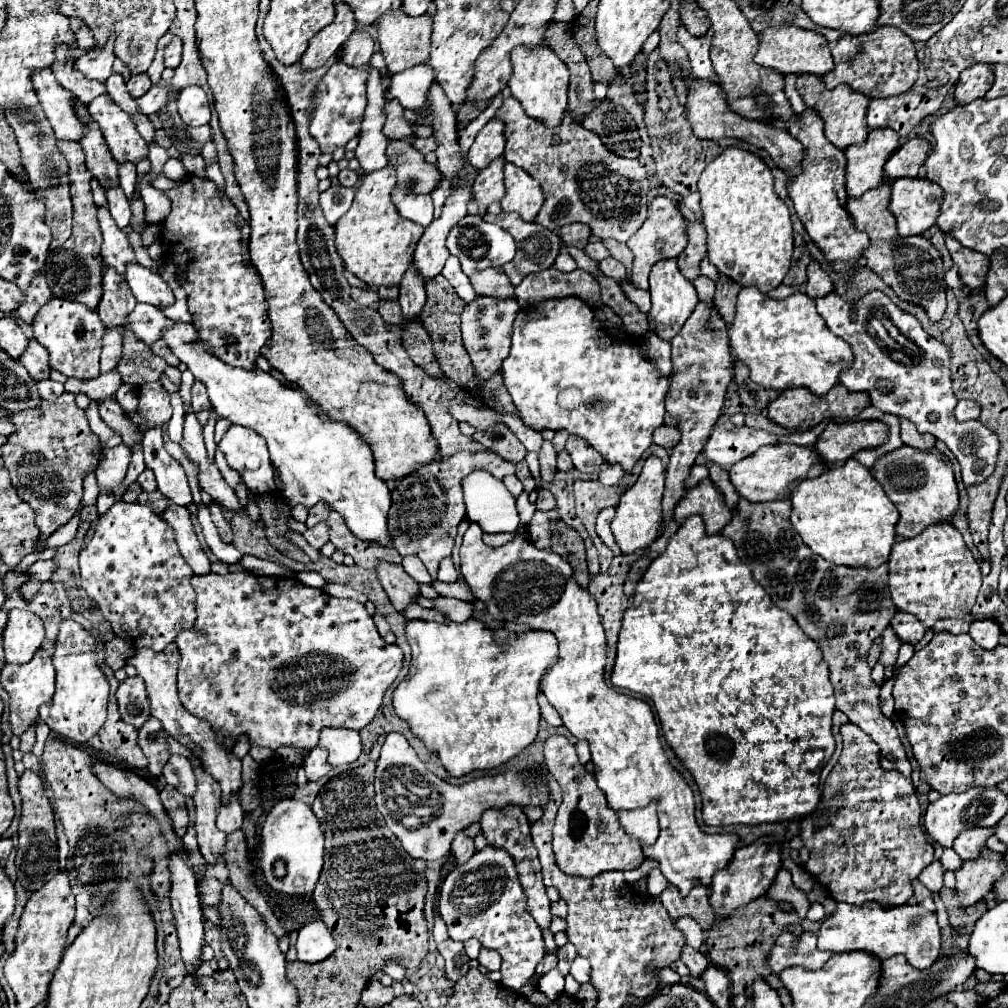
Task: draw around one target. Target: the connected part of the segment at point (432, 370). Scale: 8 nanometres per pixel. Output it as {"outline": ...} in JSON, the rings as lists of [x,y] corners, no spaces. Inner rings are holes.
{"outline":[[[414,321],[410,323],[406,329],[404,329],[404,335],[402,335],[402,343],[410,355],[410,359],[414,363],[418,363],[428,375],[432,377],[442,377],[442,369],[436,361],[436,355],[434,355],[434,347],[432,347],[432,339],[428,335],[428,331],[422,327],[420,321]]]}

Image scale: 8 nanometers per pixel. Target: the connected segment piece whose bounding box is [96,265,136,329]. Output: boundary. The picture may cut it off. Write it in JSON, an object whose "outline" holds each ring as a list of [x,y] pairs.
{"outline":[[[104,265],[104,295],[100,301],[100,307],[96,309],[102,323],[106,327],[122,327],[126,323],[126,317],[132,313],[136,305],[136,299],[124,279],[112,271],[112,267]]]}

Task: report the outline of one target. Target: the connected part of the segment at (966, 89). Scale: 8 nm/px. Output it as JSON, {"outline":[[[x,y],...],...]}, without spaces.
{"outline":[[[976,63],[974,67],[960,73],[960,79],[956,83],[956,103],[968,105],[974,99],[980,99],[986,95],[986,91],[992,87],[992,67],[984,63]]]}

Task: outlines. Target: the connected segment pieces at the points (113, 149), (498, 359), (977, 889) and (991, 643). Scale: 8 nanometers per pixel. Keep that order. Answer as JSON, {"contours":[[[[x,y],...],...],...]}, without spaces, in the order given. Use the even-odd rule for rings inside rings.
{"contours":[[[[100,95],[88,105],[92,119],[100,125],[100,131],[110,147],[110,153],[118,163],[138,163],[148,157],[148,145],[136,131],[136,125],[128,113],[124,113],[108,95]]],[[[480,297],[478,301],[472,301],[466,305],[464,317],[462,317],[462,339],[464,347],[472,359],[476,379],[480,385],[488,381],[492,375],[500,373],[502,361],[506,359],[510,351],[512,341],[512,323],[518,315],[520,307],[516,299],[494,299],[494,297]]],[[[984,849],[984,855],[976,861],[964,861],[956,871],[956,893],[964,907],[982,901],[994,887],[994,883],[1006,873],[1006,861],[1002,853]]],[[[980,617],[980,619],[972,621],[968,633],[982,649],[994,649],[998,645],[998,637],[1000,637],[1002,629],[994,619]]]]}

